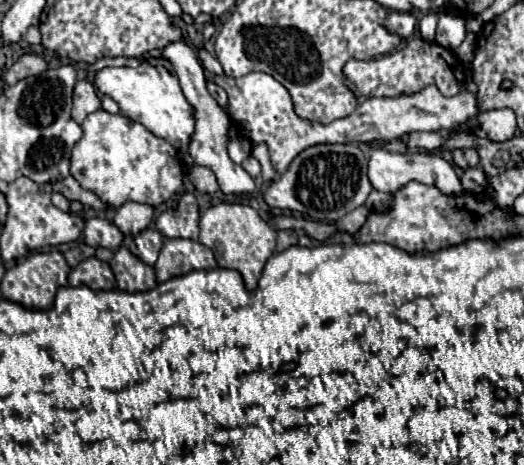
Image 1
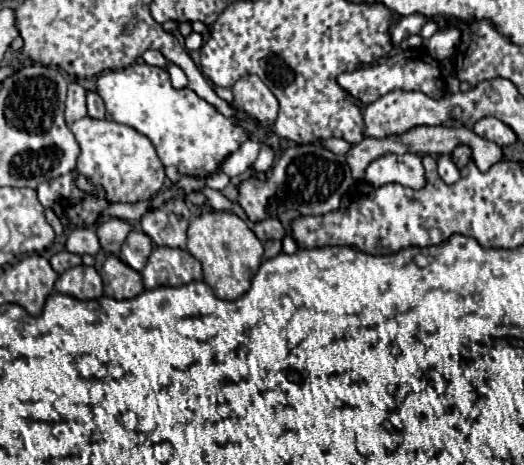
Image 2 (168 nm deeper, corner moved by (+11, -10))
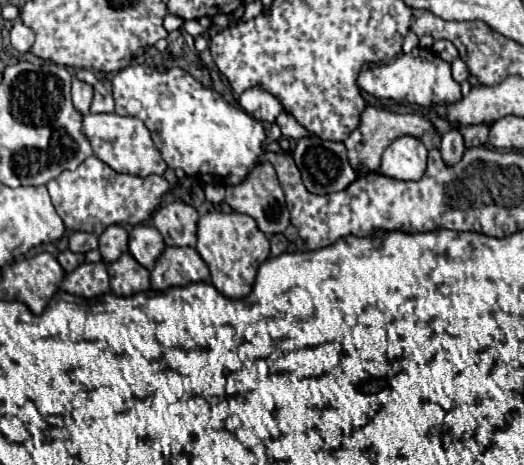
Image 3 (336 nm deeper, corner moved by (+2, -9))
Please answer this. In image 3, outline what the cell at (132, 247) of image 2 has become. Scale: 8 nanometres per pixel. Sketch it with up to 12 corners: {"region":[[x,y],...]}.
{"region":[[135,225],[128,250],[153,269],[165,243],[153,225]]}

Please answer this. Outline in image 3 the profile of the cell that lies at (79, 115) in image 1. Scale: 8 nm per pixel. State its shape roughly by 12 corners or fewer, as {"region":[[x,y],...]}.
{"region":[[73,79],[73,105],[89,113],[93,87]]}

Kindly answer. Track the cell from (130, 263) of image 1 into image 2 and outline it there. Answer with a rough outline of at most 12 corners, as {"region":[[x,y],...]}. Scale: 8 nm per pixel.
{"region":[[118,256],[102,266],[104,294],[134,298],[144,290],[140,272]]}

